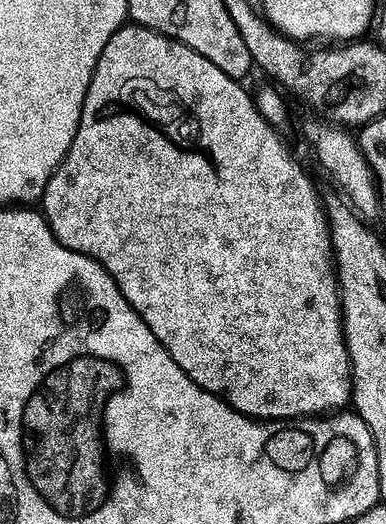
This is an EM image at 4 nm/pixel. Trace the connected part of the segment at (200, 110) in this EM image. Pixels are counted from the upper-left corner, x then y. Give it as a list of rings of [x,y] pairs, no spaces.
[[[127,23],[122,26],[122,30],[113,37],[104,47],[104,55],[98,64],[98,70],[94,72],[94,78],[90,84],[90,90],[86,96],[86,106],[82,112],[82,122],[78,128],[78,135],[64,163],[54,172],[54,178],[50,181],[50,186],[46,188],[44,196],[40,201],[40,209],[50,226],[54,229],[54,234],[58,240],[69,249],[77,249],[80,253],[99,261],[116,278],[118,286],[122,288],[122,294],[127,297],[131,305],[138,310],[140,316],[148,323],[148,327],[160,339],[162,346],[170,352],[172,359],[185,373],[193,374],[194,369],[202,368],[210,372],[210,377],[214,381],[222,381],[226,388],[224,392],[225,400],[229,401],[239,413],[245,417],[252,417],[256,421],[285,421],[287,423],[295,419],[309,419],[319,415],[333,415],[345,410],[351,404],[354,396],[354,378],[351,376],[350,351],[346,346],[346,330],[342,323],[342,294],[340,292],[340,280],[336,268],[336,256],[334,254],[334,235],[330,231],[330,218],[328,209],[322,206],[322,197],[318,194],[318,189],[314,186],[312,178],[306,174],[306,169],[294,158],[292,150],[286,146],[286,141],[281,137],[279,130],[270,122],[262,110],[258,108],[258,102],[246,90],[247,86],[234,77],[229,77],[216,63],[212,63],[204,55],[200,55],[194,49],[186,45],[181,45],[178,41],[173,41],[170,37],[164,37],[161,33],[144,29],[141,25]]]

